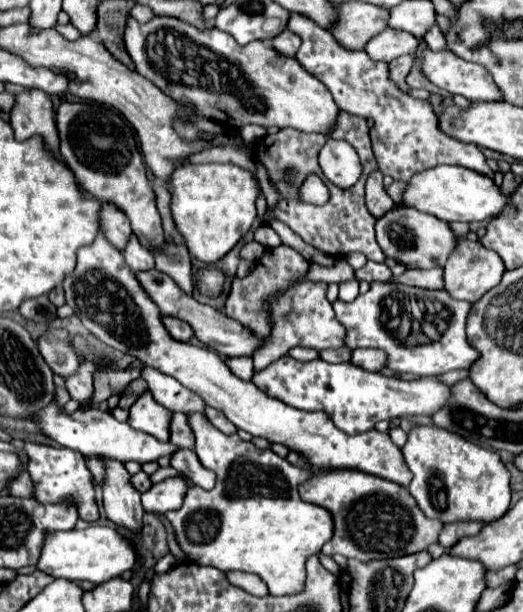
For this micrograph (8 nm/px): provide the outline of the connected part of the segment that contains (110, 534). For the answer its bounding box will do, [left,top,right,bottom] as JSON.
[37,525,135,583]

